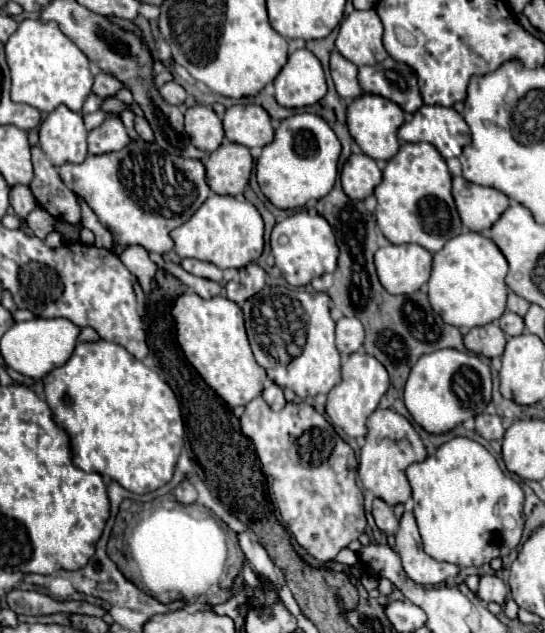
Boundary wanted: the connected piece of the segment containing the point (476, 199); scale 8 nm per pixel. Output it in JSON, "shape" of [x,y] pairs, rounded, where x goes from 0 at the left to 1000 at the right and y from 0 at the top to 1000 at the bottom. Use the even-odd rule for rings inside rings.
{"shape":[[[848,278],[829,281],[829,310],[848,354],[866,367],[899,360],[936,319],[932,310],[917,300],[881,291],[859,291],[859,284]]]}

